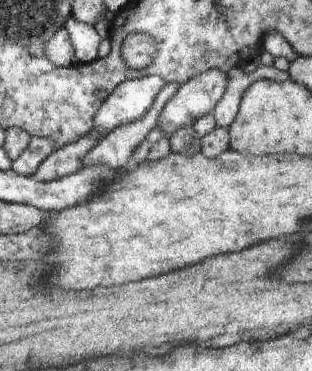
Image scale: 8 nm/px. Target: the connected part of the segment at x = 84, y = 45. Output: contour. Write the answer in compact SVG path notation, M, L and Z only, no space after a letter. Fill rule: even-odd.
M74 17L66 21L66 31L70 34L70 39L74 47L78 64L90 64L97 58L97 49L101 38L93 25L76 21Z

